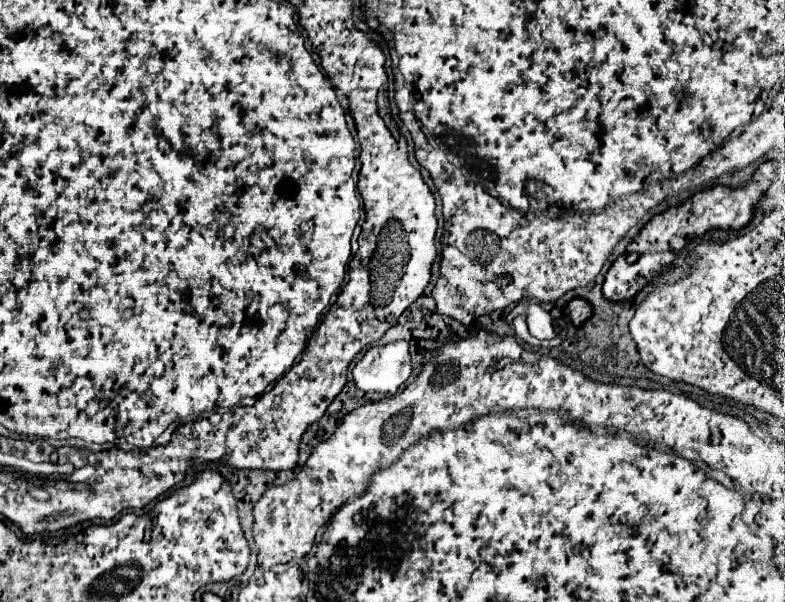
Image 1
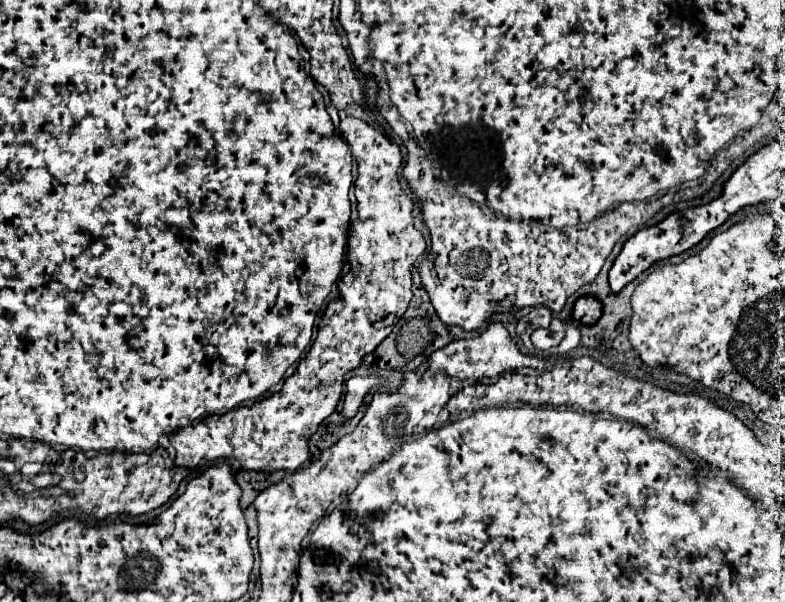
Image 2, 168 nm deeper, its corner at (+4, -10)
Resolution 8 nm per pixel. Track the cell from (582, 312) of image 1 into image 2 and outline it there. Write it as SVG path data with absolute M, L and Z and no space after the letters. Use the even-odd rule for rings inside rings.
M593 296L579 298L571 312L571 320L575 324L585 324L585 326L595 324L599 320L599 316L601 316L601 302Z

